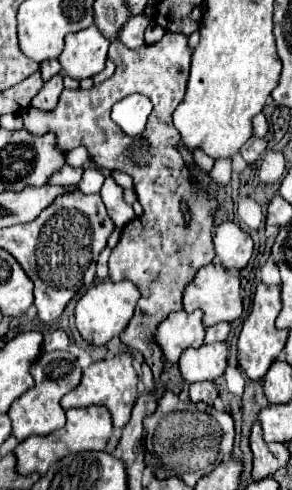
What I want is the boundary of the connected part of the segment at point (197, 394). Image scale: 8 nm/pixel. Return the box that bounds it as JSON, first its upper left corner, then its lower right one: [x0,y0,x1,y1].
[190,382,218,404]

